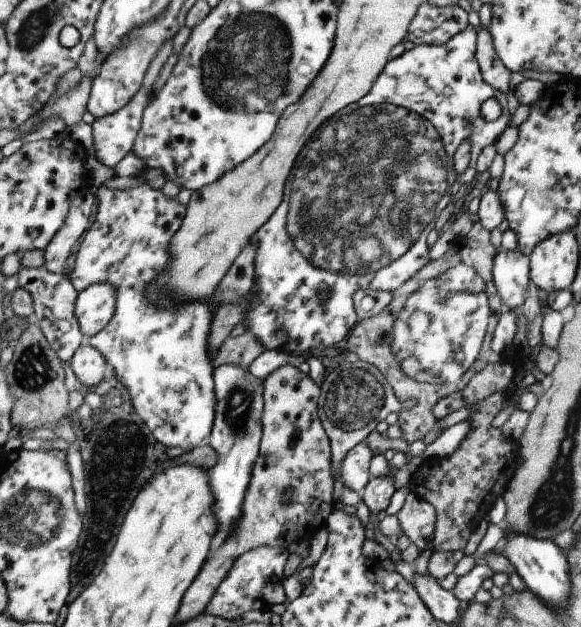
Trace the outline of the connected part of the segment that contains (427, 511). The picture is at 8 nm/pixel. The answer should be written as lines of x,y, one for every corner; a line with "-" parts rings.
410,492
403,507
398,512
398,517
401,529
410,538
410,541
422,551
431,550
435,554
431,543
436,529
436,520
438,520
436,508
428,500
420,498
414,492

